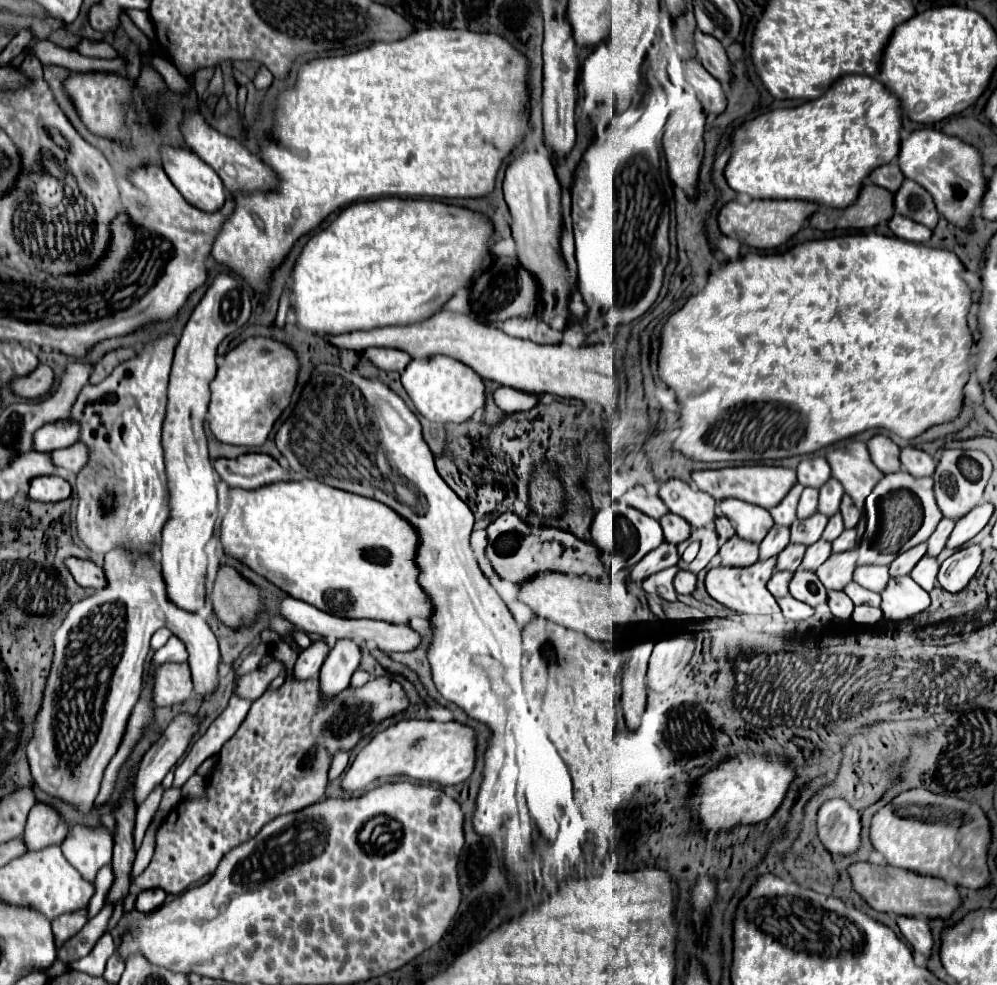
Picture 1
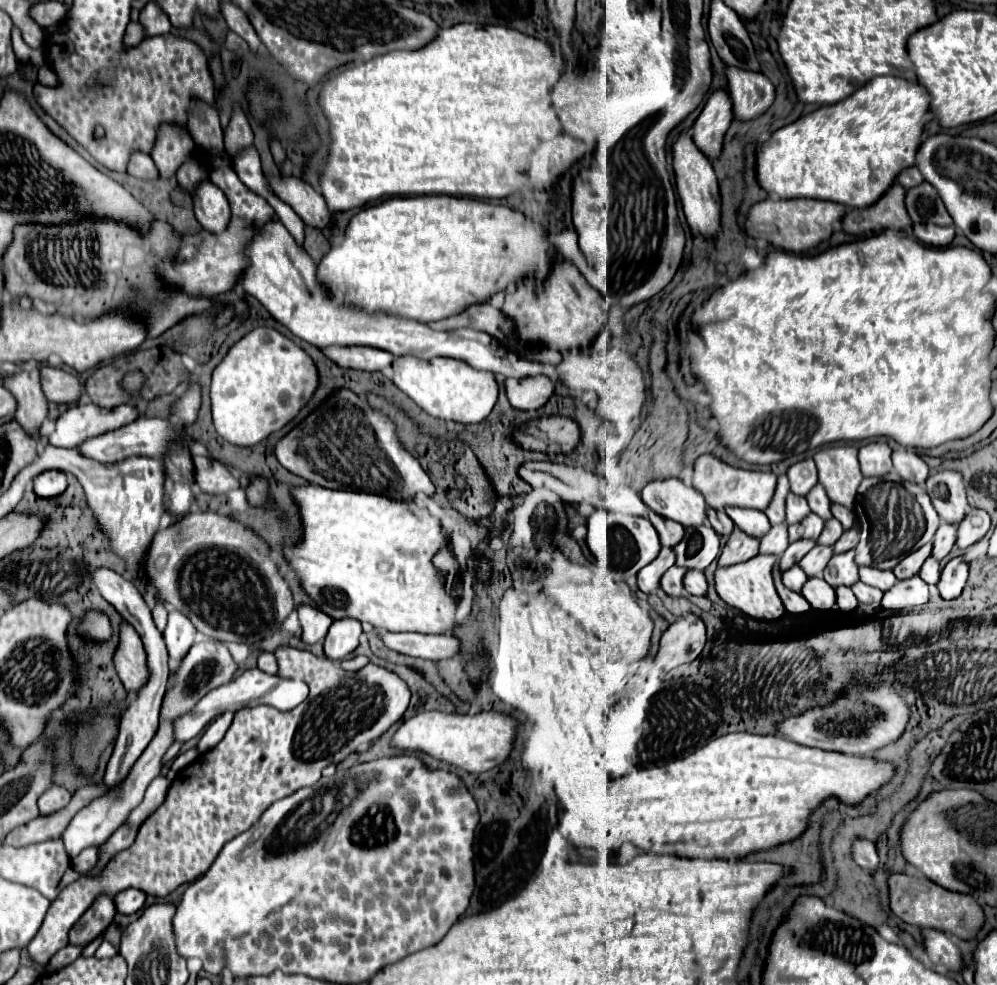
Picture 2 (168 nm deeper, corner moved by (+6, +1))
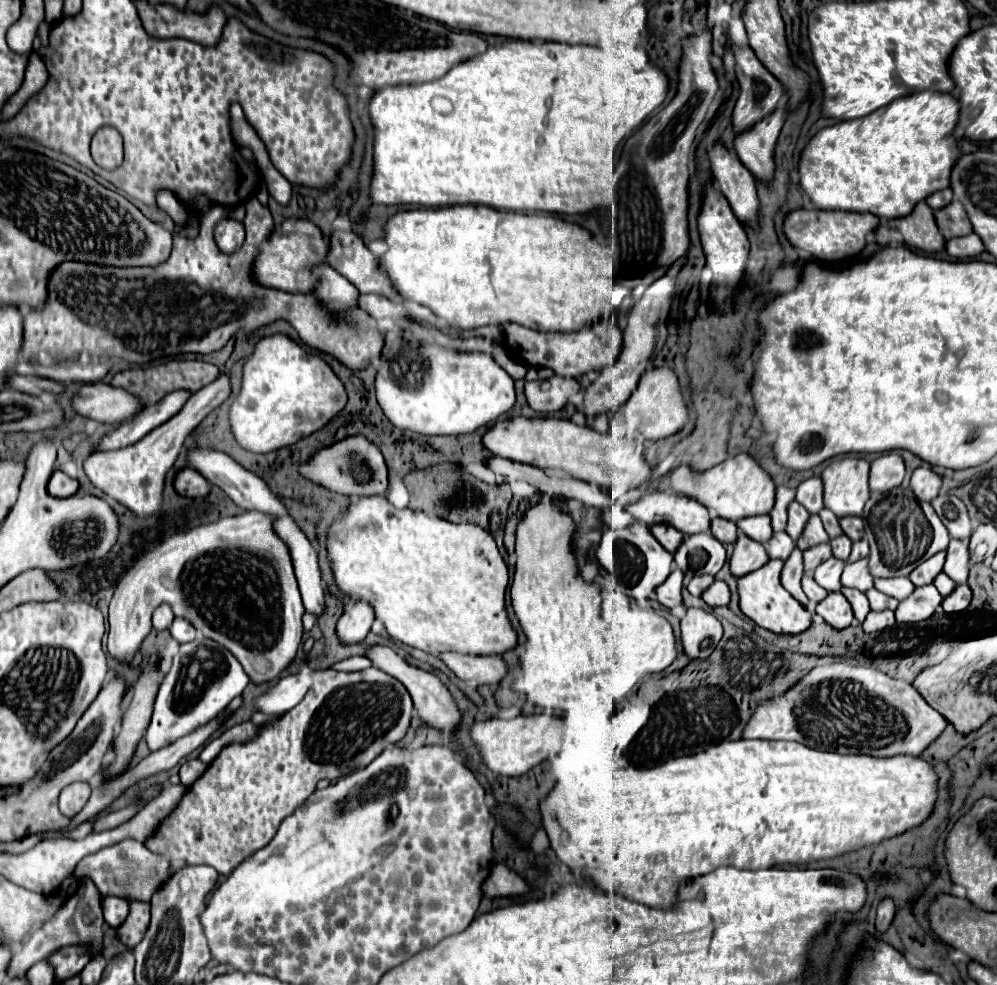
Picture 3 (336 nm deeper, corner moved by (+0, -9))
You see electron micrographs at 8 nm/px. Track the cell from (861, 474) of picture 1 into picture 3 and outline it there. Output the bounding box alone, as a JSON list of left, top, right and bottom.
[822,458,868,518]

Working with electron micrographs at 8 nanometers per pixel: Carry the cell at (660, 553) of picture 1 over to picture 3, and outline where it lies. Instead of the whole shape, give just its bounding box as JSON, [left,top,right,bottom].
[656,570,682,608]

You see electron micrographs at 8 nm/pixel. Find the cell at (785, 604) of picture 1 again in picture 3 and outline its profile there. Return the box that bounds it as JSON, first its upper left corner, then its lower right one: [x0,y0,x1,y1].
[782,548,810,608]

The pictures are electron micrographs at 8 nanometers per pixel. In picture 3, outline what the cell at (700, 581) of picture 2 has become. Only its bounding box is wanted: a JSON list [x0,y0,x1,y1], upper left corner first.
[702,580,730,606]

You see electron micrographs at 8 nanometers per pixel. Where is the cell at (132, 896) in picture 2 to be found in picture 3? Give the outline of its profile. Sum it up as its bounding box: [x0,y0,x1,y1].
[102,896,128,928]

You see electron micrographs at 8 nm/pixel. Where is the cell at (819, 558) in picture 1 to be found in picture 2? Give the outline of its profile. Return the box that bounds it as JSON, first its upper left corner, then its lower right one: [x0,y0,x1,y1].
[798,544,832,576]

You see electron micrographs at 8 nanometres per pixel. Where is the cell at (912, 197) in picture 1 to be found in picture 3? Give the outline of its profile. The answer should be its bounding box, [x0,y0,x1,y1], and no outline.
[936,200,972,240]

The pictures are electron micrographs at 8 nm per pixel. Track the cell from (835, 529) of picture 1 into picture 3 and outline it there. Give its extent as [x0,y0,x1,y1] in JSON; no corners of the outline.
[830,536,852,560]

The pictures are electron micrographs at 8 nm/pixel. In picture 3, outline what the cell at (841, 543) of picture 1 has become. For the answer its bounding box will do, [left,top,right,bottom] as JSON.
[848,540,870,562]

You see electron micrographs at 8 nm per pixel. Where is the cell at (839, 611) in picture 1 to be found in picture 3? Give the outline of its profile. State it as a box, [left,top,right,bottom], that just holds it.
[840,588,870,622]

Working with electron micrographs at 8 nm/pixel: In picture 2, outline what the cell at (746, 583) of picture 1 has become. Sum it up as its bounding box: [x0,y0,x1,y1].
[714,556,786,620]

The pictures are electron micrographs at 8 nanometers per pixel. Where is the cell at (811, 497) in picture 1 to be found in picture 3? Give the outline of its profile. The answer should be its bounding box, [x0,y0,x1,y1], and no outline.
[786,500,810,540]

